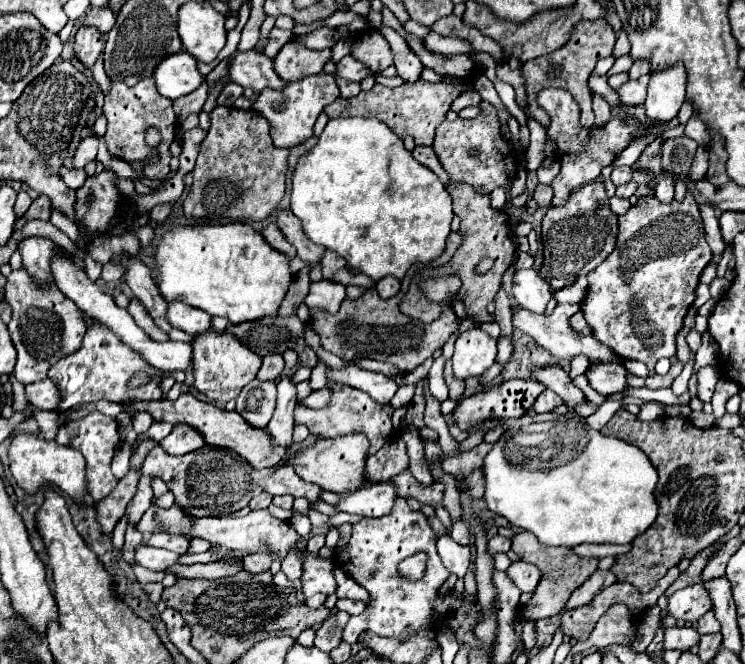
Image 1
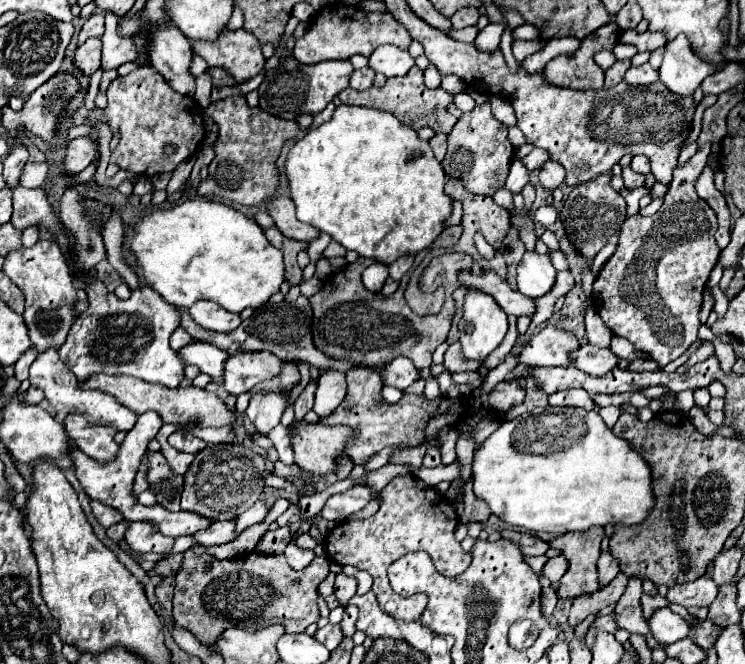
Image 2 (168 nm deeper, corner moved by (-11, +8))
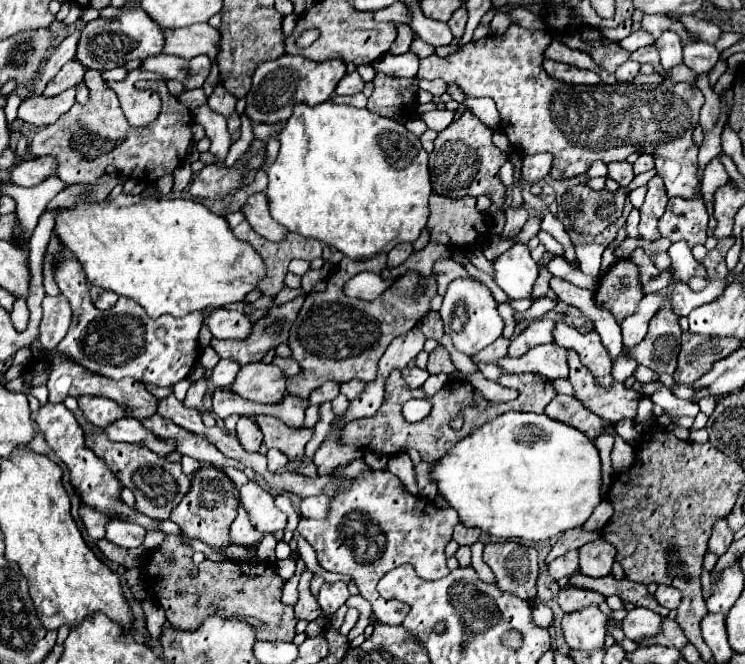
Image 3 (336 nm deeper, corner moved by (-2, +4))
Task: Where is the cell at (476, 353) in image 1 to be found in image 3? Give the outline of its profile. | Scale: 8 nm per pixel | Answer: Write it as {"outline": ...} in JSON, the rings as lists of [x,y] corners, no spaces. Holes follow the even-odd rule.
{"outline":[[[453,280],[447,288],[439,314],[445,322],[445,334],[449,334],[453,346],[467,356],[481,352],[485,346],[493,344],[503,332],[503,320],[497,314],[497,302],[491,290],[477,280]]]}

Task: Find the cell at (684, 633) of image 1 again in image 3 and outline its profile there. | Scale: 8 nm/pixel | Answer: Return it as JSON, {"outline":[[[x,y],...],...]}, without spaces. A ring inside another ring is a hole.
{"outline":[[[633,608],[623,620],[623,632],[627,638],[639,642],[661,634],[661,616],[647,608]]]}

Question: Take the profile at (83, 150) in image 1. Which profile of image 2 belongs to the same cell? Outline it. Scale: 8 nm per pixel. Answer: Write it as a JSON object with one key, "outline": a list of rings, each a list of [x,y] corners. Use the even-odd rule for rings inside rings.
{"outline":[[[82,136],[82,138],[74,138],[70,140],[68,148],[66,148],[66,156],[64,156],[64,170],[68,174],[76,174],[80,170],[84,170],[94,158],[94,144],[90,138]]]}

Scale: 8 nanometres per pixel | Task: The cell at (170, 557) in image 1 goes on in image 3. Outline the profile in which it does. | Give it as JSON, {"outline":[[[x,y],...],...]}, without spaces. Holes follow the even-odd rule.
{"outline":[[[113,520],[107,524],[107,534],[105,538],[111,540],[113,544],[121,546],[121,548],[139,548],[143,544],[143,538],[145,538],[147,530],[137,526],[137,524],[131,524],[131,522],[125,522],[125,520]]]}

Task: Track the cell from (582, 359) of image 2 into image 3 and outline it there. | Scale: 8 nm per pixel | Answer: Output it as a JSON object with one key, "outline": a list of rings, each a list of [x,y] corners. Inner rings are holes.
{"outline":[[[547,344],[539,346],[533,352],[527,352],[521,358],[503,358],[497,362],[505,372],[509,374],[523,374],[523,372],[533,372],[533,374],[543,374],[551,380],[555,378],[567,378],[569,376],[569,364],[567,364],[567,348],[557,346],[557,344]]]}

